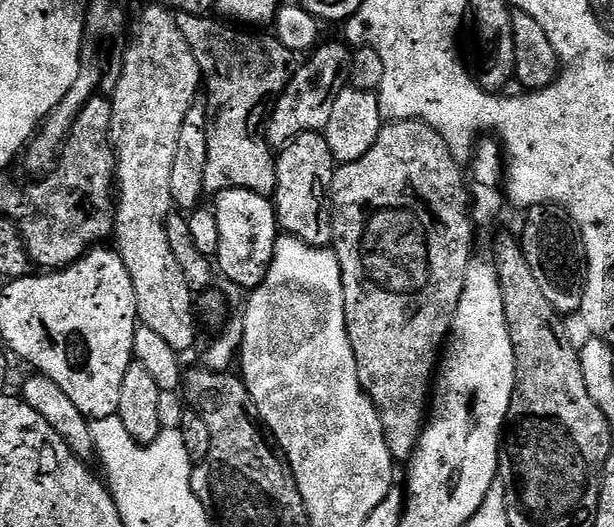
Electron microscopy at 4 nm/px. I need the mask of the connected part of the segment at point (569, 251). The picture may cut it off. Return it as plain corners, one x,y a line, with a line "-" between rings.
532,205
525,210
526,226
520,232
520,244
524,259
528,259
528,267
532,267
532,276
544,291
544,299
552,303
552,307
560,315
577,313
582,308
584,291
586,290
586,248
582,246
582,235
578,225
566,210
558,205

